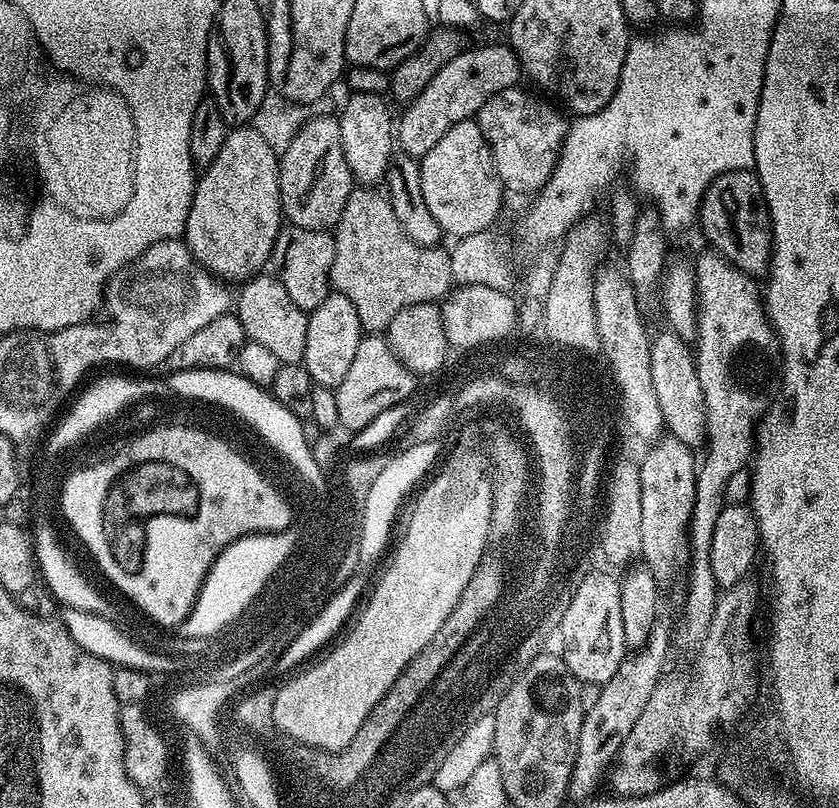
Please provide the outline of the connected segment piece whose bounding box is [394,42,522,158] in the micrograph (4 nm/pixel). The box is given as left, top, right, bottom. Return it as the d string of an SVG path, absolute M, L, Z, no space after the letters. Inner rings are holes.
M507 43L484 44L481 48L462 50L426 86L413 100L407 101L404 113L399 113L398 123L394 128L394 136L398 148L405 156L421 157L434 146L438 146L438 138L463 120L471 120L477 115L480 107L492 95L507 88L517 87L522 80L522 69L516 52Z

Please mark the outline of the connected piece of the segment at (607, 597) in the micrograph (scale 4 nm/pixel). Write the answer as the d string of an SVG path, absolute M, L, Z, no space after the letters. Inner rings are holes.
M591 570L586 574L558 621L558 636L564 639L562 659L584 686L606 684L618 674L618 666L622 666L630 652L626 630L622 630L620 580L600 571Z

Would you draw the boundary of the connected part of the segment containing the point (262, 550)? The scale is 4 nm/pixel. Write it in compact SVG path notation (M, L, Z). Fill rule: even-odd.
M284 531L241 536L239 540L229 544L213 562L196 598L196 607L184 620L188 624L188 632L212 634L212 628L216 628L216 624L224 624L228 616L236 616L236 612L244 608L244 600L248 600L248 596L252 596L256 588L260 588L260 580L268 576L268 568L276 568L276 560L280 560L280 556L288 552L288 544L292 544L292 536L287 536Z

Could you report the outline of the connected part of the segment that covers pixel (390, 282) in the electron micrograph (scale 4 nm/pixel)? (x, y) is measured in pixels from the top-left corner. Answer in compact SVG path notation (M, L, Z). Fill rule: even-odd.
M372 186L353 187L350 198L346 198L346 210L342 210L342 218L334 229L332 288L350 298L354 310L358 310L360 327L368 334L383 333L390 322L394 322L394 314L398 314L398 310L406 310L406 306L431 304L447 297L454 284L448 252L443 247L427 248L410 239L398 218L394 218L387 195L380 193L379 196L376 191Z

